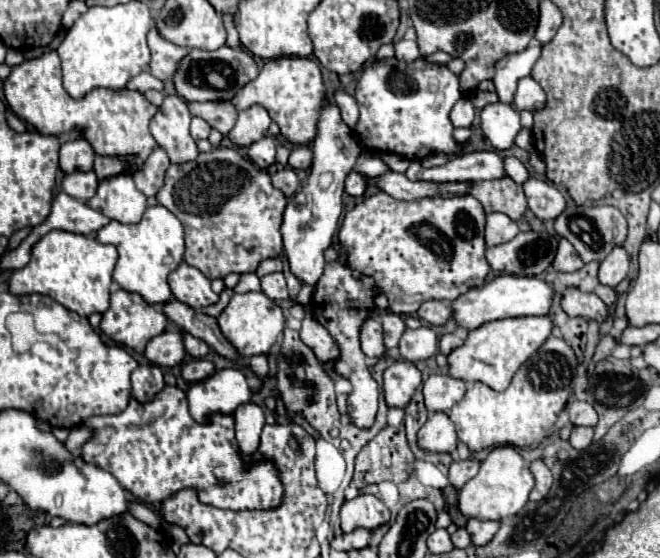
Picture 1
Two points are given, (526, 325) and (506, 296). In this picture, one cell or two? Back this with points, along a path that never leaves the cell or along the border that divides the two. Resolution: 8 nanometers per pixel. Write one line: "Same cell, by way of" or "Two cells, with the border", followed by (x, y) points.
Two cells, with the border (469, 331), (476, 330), (477, 328), (479, 328), (479, 326), (485, 325), (485, 322), (502, 320), (503, 318), (550, 315)

